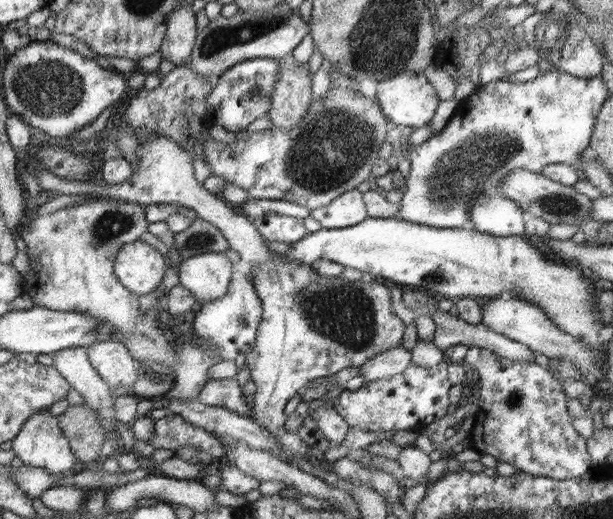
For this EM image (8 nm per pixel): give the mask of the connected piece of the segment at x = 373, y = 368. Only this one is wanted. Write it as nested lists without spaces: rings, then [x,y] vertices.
[[[396,347],[373,356],[360,366],[360,374],[366,383],[380,379],[388,379],[400,374],[411,365],[411,351]]]

